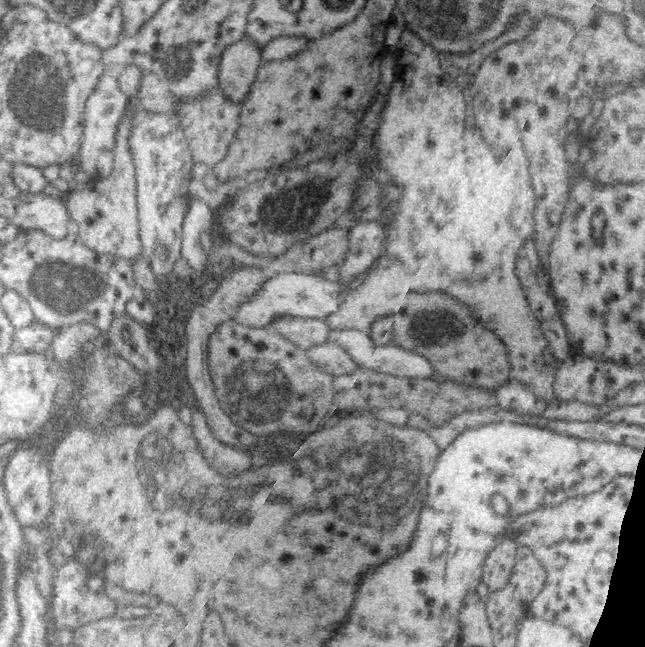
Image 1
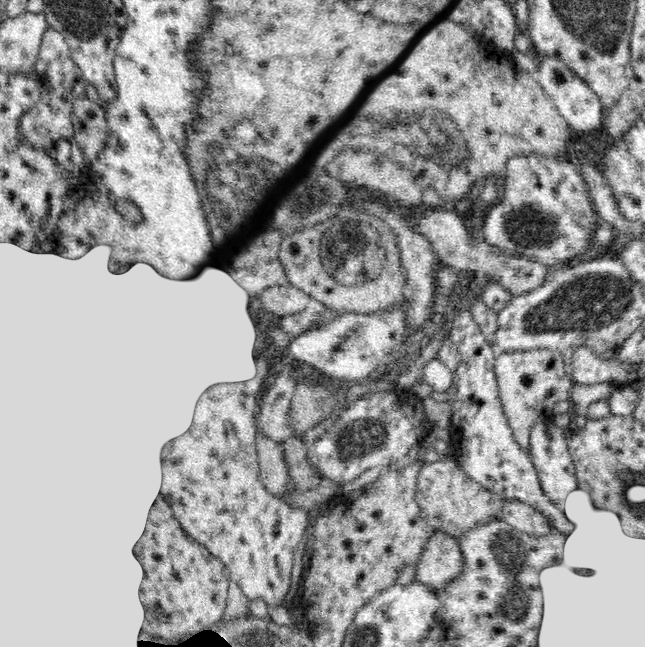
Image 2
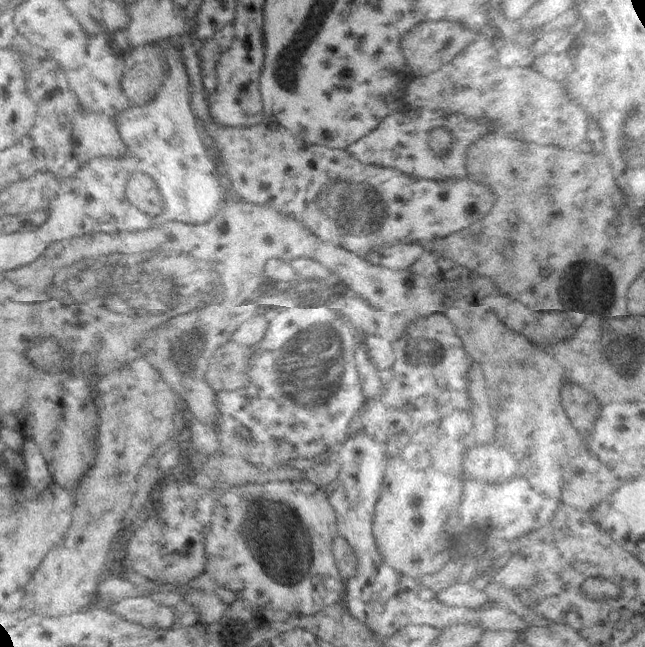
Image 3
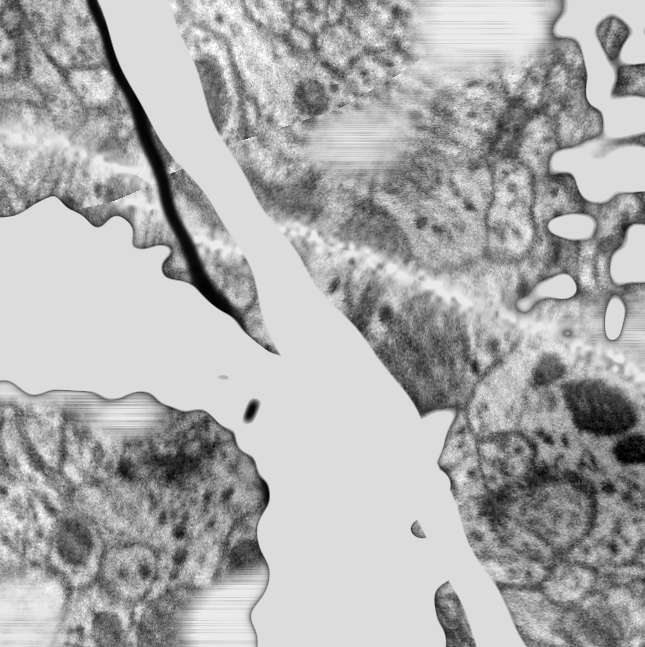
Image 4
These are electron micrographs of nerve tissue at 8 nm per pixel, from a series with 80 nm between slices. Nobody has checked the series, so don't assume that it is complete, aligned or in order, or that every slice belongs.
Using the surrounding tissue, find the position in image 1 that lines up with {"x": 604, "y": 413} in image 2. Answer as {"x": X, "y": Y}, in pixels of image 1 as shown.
{"x": 36, "y": 172}

